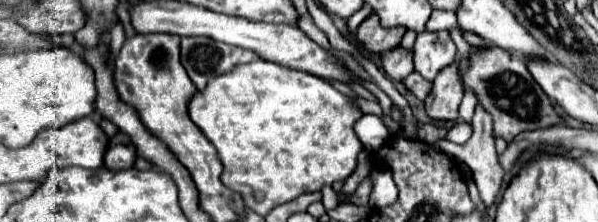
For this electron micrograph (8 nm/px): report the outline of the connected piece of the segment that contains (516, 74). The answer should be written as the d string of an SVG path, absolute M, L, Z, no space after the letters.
M490 46L488 50L476 52L472 56L470 68L462 72L462 82L476 92L478 102L492 114L494 136L502 136L506 142L510 142L516 134L524 130L546 128L562 122L562 118L554 112L550 98L544 94L544 90L534 82L532 74L528 72L526 60L508 54L502 48Z

